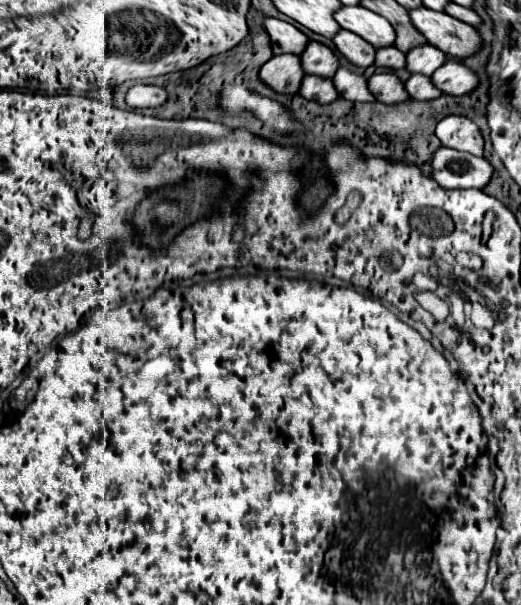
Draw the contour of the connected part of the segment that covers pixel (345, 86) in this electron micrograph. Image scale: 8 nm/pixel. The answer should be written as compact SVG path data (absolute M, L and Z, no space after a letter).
M339 69L331 81L335 83L335 89L339 91L341 97L349 101L373 101L375 97L367 89L367 79L363 75L357 75L347 69Z

